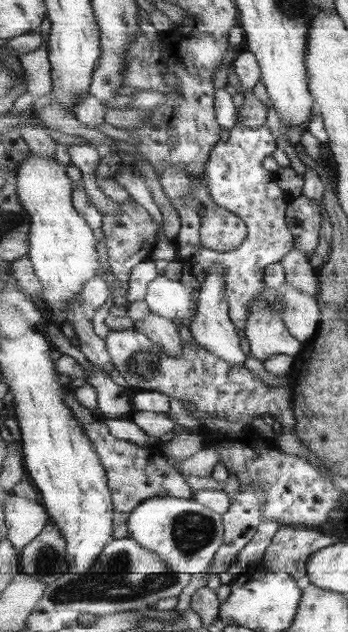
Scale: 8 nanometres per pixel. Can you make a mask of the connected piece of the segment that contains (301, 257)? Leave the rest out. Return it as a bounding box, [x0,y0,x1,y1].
[281,243,320,297]

